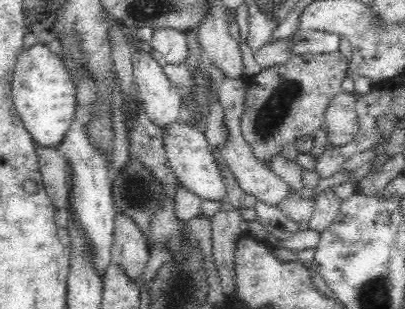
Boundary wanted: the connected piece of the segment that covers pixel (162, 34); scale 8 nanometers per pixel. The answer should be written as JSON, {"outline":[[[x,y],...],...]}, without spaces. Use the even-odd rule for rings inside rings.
{"outline":[[[154,27],[153,36],[148,49],[152,51],[162,63],[174,65],[183,64],[188,57],[188,46],[185,34],[176,29]]]}

